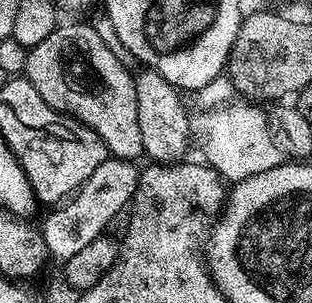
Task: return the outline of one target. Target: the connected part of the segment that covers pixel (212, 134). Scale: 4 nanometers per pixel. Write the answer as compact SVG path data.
M236 101L207 112L205 162L225 180L235 183L264 173L285 162L286 156L272 141L269 114L248 101Z

